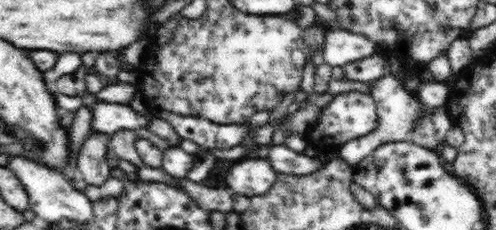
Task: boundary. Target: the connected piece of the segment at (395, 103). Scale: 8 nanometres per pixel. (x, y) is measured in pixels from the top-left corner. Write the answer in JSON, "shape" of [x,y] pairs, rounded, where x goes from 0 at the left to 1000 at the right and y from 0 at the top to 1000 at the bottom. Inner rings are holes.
{"shape":[[[788,322],[766,339],[766,348],[740,361],[748,391],[748,417],[756,439],[758,496],[762,504],[762,548],[754,570],[734,591],[714,600],[696,617],[683,652],[683,687],[698,709],[714,722],[726,696],[734,696],[738,678],[746,678],[762,635],[784,617],[806,617],[825,609],[827,578],[839,552],[839,539],[853,513],[855,496],[869,496],[877,474],[855,457],[839,422],[829,417],[808,357],[798,348]]]}

